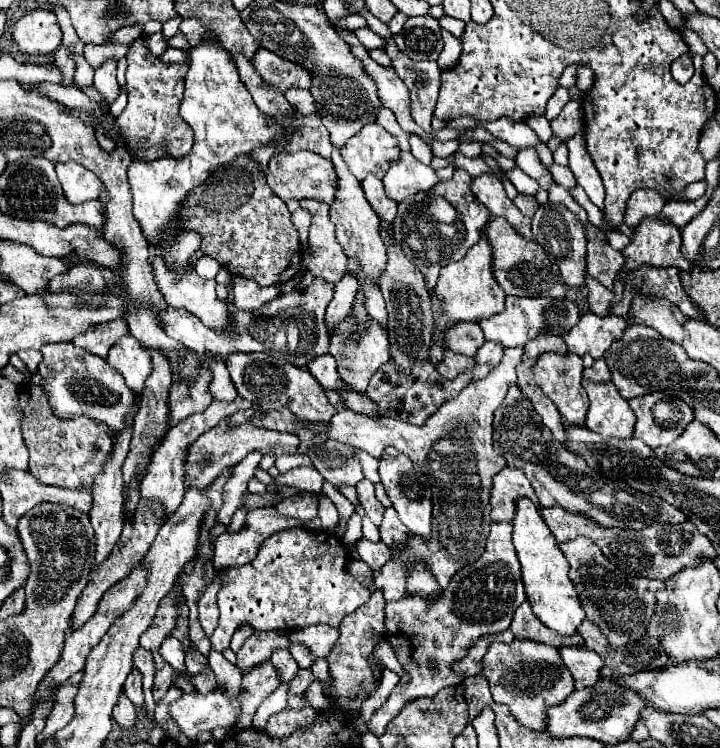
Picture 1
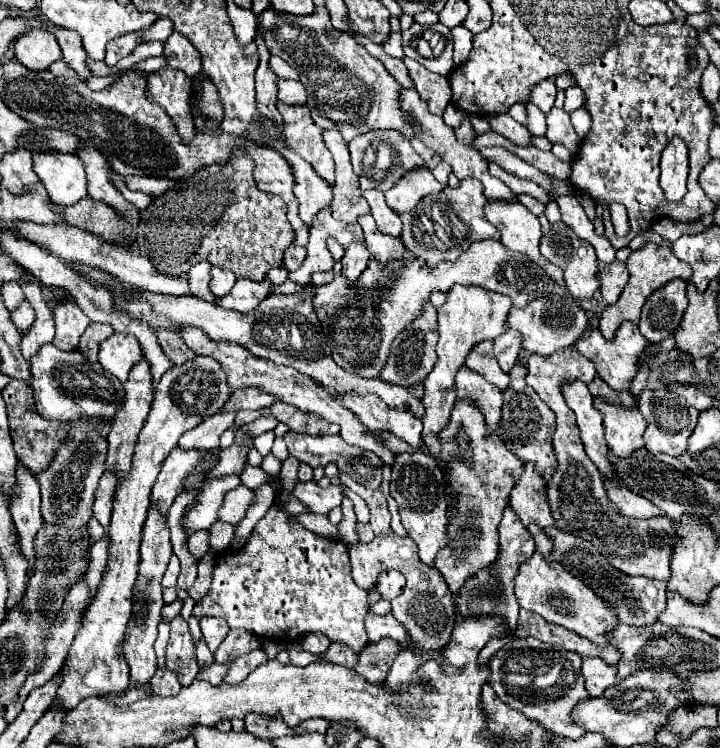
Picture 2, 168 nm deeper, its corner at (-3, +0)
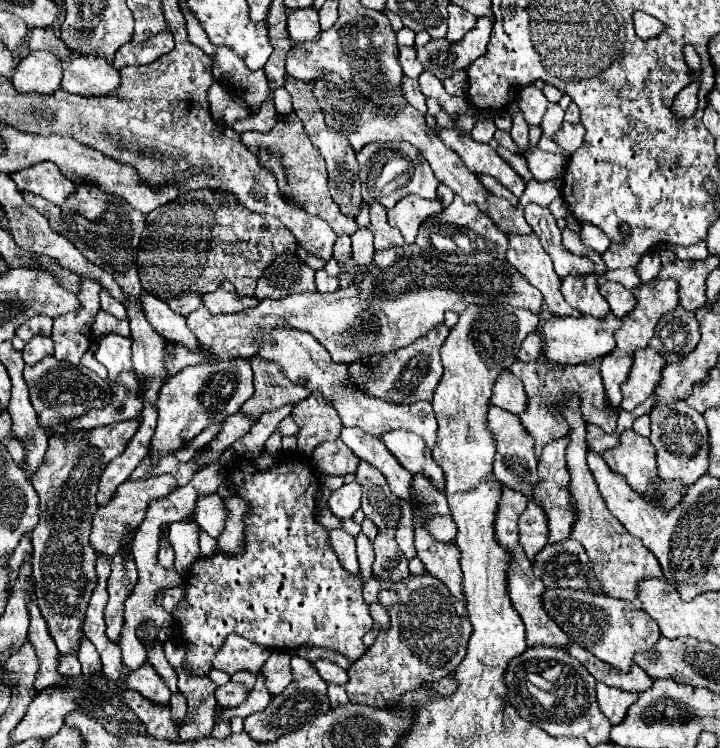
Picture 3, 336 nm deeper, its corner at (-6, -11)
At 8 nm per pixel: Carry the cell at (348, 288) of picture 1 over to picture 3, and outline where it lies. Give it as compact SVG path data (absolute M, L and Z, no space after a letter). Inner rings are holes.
M358 228L352 236L352 258L358 266L370 264L374 256L374 246L372 246L372 232L368 228Z

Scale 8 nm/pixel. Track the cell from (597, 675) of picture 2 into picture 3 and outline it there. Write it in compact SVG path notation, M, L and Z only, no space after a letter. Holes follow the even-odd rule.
M596 682L596 692L598 692L598 704L600 710L608 716L612 724L620 724L628 712L628 708L638 700L634 692L622 692L616 688L608 688L600 682Z

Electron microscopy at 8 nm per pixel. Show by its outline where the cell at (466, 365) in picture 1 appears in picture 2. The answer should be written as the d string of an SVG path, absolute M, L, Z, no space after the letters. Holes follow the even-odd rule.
M461 367L455 379L455 393L457 397L469 397L477 403L491 431L499 427L501 403L503 403L501 389L497 389L495 385L489 385L489 381L485 381L485 377L479 377L479 373L473 373L473 369Z

